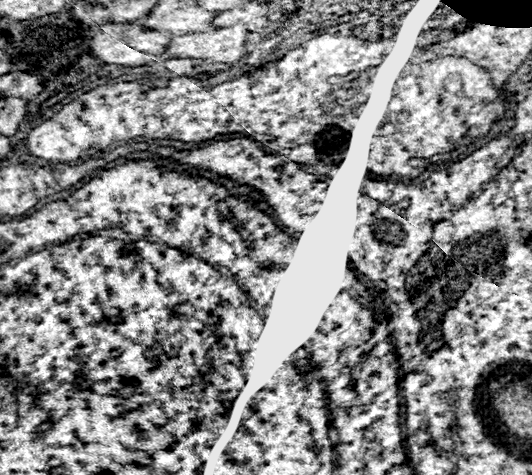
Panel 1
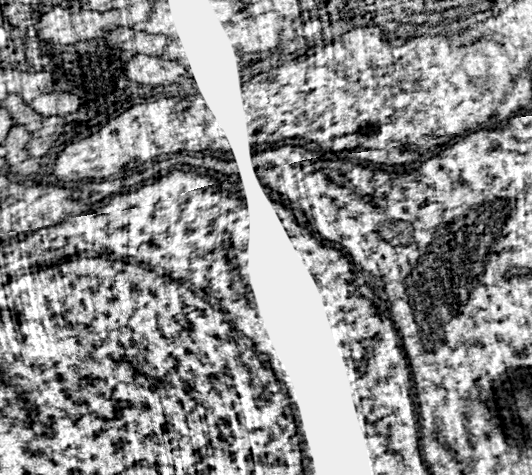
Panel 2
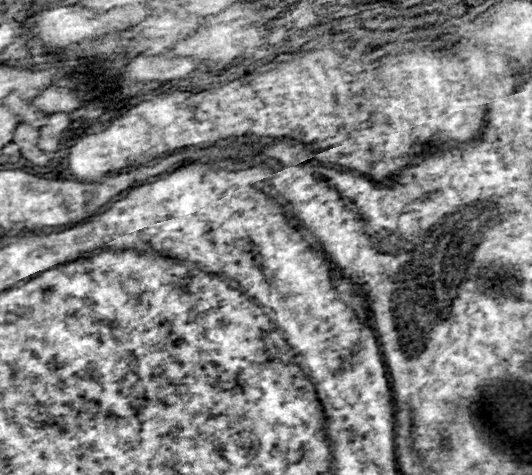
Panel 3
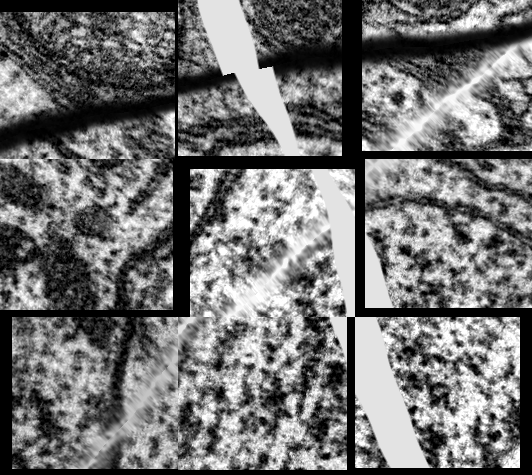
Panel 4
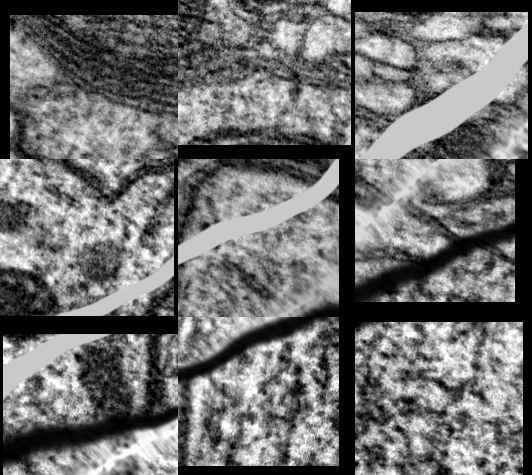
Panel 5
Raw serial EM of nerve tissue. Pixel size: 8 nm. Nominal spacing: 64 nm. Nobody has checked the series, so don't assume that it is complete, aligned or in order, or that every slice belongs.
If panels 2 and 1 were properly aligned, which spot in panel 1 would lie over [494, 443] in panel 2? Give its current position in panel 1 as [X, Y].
[482, 443]

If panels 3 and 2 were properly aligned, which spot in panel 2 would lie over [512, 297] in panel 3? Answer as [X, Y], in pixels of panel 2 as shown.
[527, 291]

